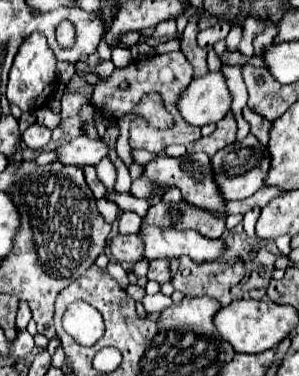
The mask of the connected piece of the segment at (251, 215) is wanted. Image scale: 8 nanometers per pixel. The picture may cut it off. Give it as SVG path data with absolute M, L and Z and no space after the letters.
M254 209L254 211L248 211L248 213L243 216L243 229L250 237L256 237L254 225L256 225L256 221L258 221L258 213L260 213L260 209Z

